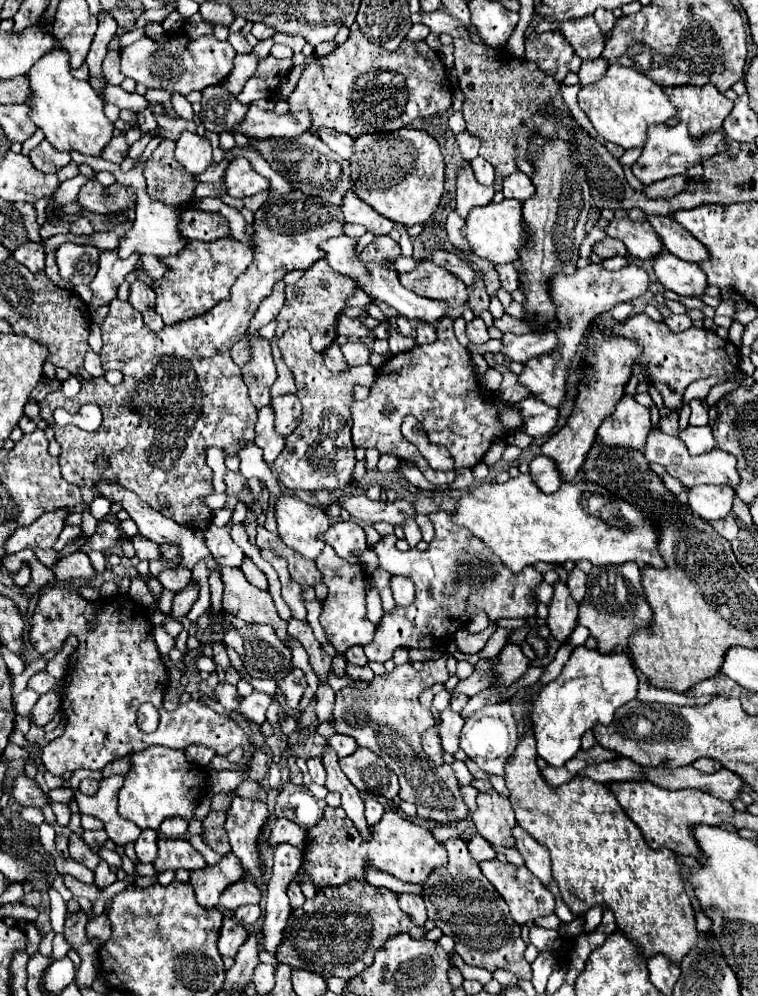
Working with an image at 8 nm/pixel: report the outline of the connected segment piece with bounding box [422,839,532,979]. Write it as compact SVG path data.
M450 839L444 847L448 851L448 865L432 871L422 885L422 899L428 909L428 919L434 921L444 935L454 939L456 953L464 959L464 963L484 967L488 971L508 969L520 979L532 977L532 967L522 955L526 945L520 939L520 925L508 915L508 905L504 899L482 875L464 841Z

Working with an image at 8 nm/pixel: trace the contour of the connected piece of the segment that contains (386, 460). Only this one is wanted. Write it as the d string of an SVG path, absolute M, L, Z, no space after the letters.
M391 453L383 454L380 456L377 468L382 473L394 471L399 466L400 460Z

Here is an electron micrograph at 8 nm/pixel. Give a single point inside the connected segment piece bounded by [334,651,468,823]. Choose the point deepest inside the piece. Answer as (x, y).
(385, 716)

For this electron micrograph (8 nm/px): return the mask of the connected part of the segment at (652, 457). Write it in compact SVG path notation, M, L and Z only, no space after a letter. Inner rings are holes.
M654 431L654 433L648 435L644 455L646 455L646 459L648 459L650 463L660 463L660 465L664 465L666 471L668 471L672 477L676 477L678 481L682 481L686 487L694 487L694 485L702 485L702 483L736 487L736 485L740 483L740 475L738 475L738 471L736 471L736 457L734 457L734 455L728 455L726 451L720 451L720 449L712 449L710 453L692 457L692 455L688 455L688 449L682 445L682 441L680 441L678 437L666 435L666 433L662 433L662 431Z

